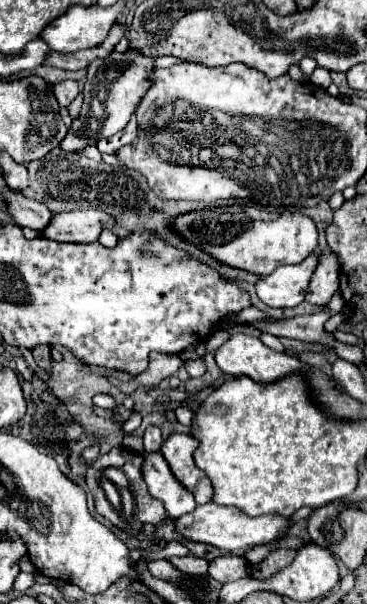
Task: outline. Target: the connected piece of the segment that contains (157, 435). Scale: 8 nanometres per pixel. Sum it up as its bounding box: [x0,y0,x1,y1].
[143,426,161,450]

